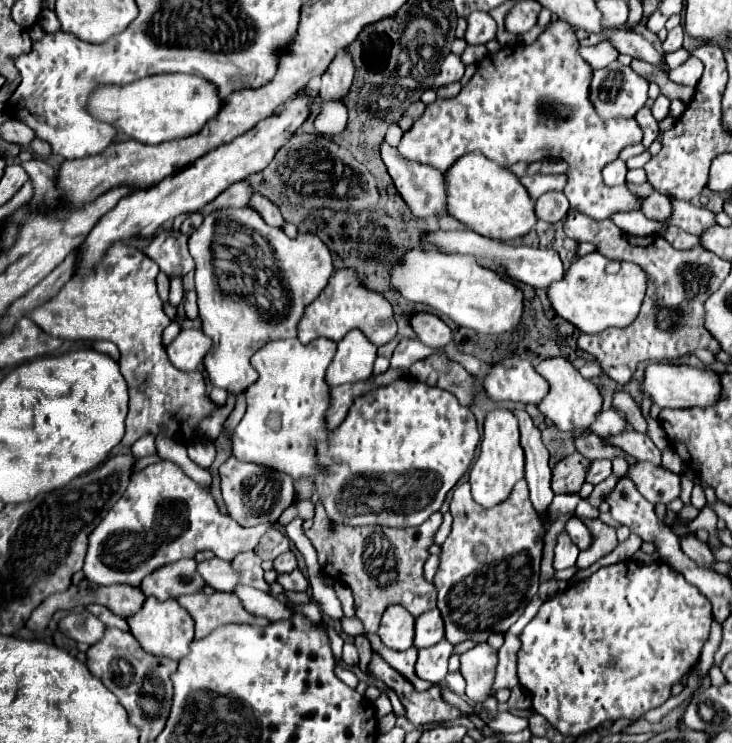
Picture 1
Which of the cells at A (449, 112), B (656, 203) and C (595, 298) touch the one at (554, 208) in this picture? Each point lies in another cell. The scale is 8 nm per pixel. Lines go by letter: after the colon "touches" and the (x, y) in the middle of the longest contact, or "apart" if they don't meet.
A: touches (567, 199)
B: apart
C: apart

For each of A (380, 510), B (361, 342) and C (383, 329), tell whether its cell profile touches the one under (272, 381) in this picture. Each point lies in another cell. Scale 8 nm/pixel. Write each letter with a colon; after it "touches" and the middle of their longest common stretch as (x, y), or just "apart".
A: touches (316, 455)
B: touches (328, 366)
C: touches (315, 338)

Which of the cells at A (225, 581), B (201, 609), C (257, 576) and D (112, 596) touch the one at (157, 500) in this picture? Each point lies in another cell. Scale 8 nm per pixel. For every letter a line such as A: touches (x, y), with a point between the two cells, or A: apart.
A: touches (223, 558)
B: apart
C: touches (241, 553)
D: touches (118, 583)

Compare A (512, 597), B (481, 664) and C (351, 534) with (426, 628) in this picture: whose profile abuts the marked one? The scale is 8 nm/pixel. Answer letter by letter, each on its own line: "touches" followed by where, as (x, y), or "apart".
A: touches (442, 621)
B: apart
C: touches (425, 612)

